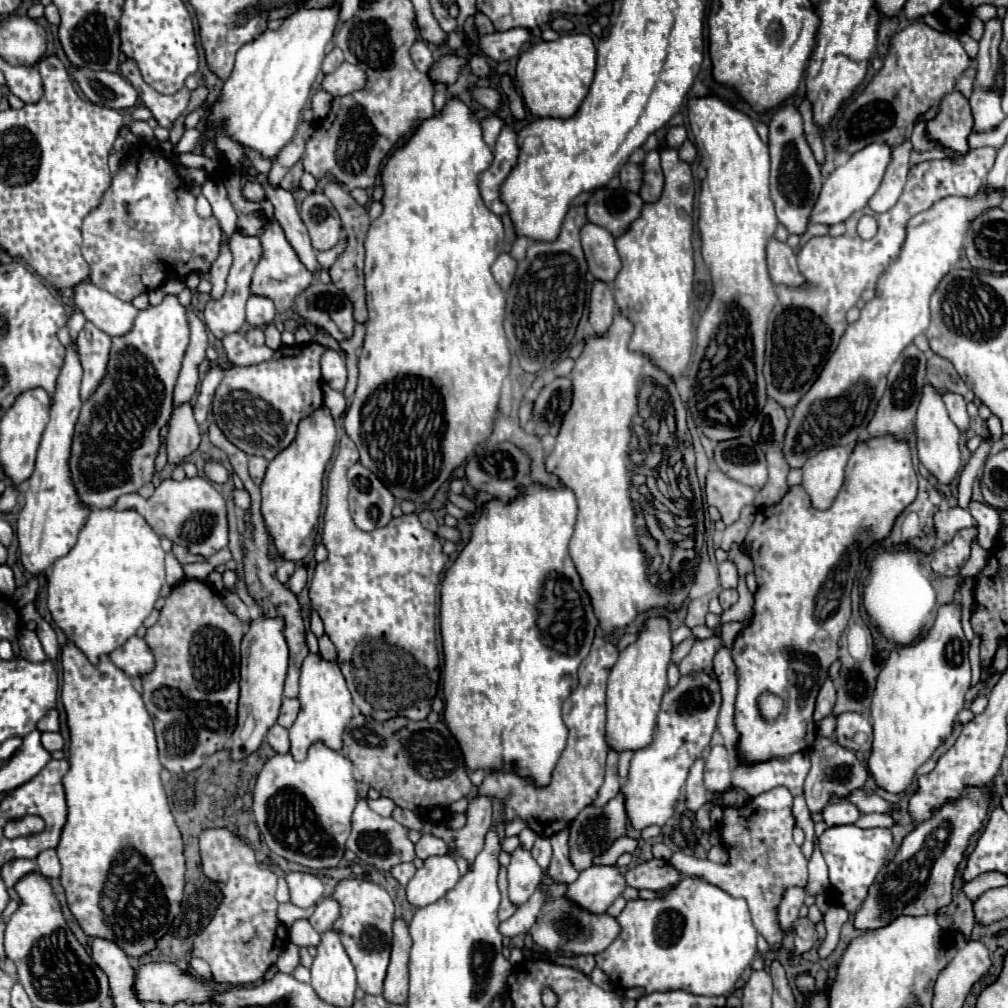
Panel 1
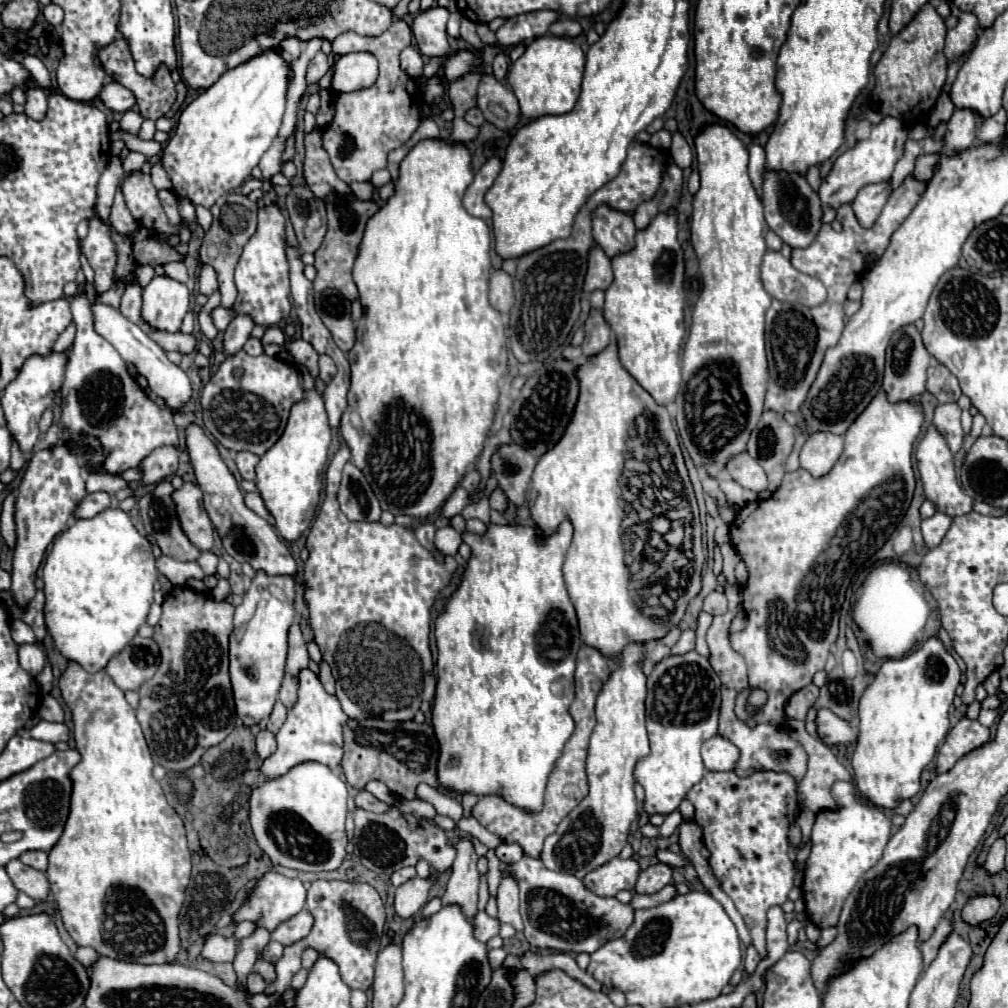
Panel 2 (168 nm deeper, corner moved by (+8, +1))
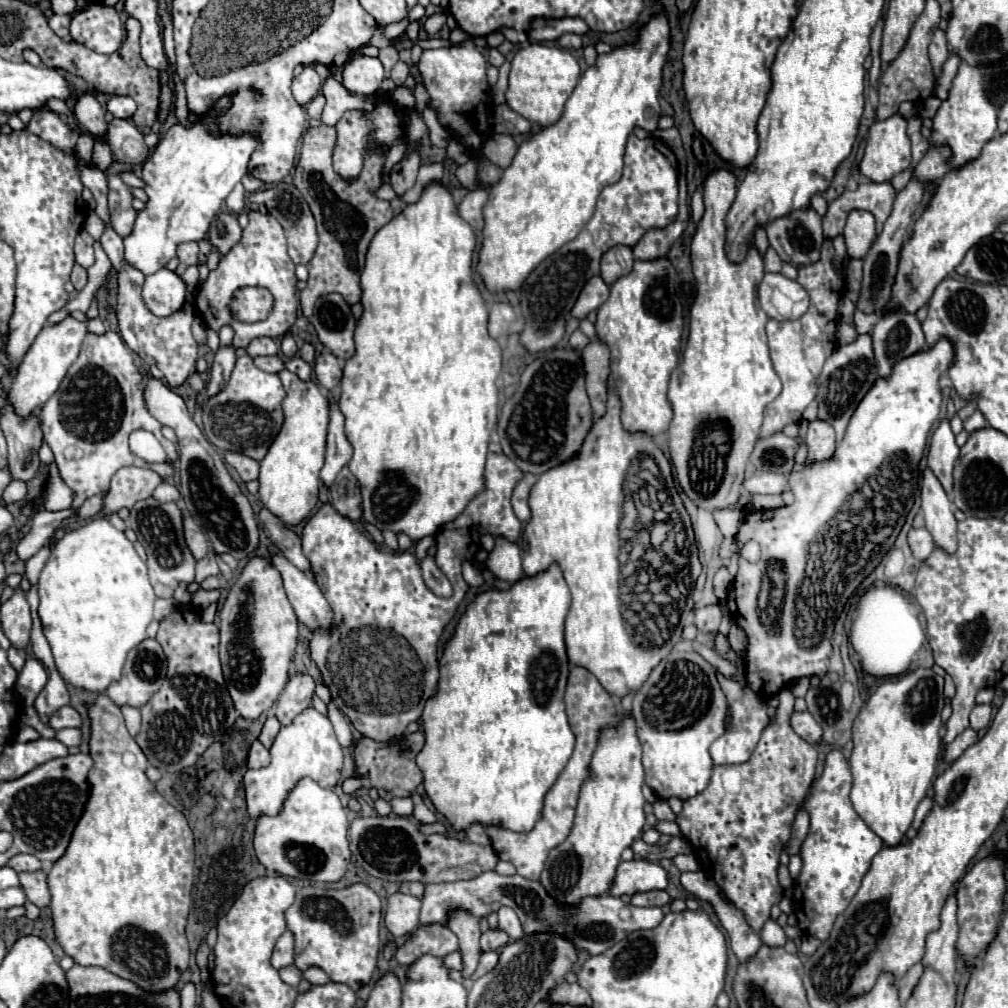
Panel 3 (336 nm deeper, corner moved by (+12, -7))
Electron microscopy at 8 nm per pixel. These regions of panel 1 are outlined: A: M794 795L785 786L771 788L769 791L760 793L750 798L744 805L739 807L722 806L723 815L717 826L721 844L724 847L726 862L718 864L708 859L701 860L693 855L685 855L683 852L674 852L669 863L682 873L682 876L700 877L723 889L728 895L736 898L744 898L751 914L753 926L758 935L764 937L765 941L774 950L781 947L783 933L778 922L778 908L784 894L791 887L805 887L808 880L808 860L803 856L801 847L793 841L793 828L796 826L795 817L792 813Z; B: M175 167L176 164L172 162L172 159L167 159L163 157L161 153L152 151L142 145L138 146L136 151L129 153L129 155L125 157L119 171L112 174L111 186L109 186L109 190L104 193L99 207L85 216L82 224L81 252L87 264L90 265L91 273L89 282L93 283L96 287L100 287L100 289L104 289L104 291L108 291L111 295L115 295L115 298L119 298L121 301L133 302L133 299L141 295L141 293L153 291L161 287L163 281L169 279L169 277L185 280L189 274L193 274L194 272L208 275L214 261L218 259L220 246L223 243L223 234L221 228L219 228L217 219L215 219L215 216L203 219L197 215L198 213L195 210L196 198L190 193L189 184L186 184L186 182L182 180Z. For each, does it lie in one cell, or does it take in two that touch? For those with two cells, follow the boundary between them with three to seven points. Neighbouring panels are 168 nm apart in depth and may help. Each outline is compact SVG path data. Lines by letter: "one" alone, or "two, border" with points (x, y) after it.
A: one
B: one

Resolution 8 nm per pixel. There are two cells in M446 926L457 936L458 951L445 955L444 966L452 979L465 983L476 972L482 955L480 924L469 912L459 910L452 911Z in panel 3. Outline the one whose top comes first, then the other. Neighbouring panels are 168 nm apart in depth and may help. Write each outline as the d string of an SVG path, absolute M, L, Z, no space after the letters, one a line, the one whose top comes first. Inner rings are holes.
M466 910L452 911L446 926L457 936L458 952L463 963L461 975L465 981L469 981L482 955L479 921Z
M451 952L444 957L444 966L447 970L450 970L450 977L457 982L465 983L465 979L462 977L461 972L463 970L463 963L459 952Z

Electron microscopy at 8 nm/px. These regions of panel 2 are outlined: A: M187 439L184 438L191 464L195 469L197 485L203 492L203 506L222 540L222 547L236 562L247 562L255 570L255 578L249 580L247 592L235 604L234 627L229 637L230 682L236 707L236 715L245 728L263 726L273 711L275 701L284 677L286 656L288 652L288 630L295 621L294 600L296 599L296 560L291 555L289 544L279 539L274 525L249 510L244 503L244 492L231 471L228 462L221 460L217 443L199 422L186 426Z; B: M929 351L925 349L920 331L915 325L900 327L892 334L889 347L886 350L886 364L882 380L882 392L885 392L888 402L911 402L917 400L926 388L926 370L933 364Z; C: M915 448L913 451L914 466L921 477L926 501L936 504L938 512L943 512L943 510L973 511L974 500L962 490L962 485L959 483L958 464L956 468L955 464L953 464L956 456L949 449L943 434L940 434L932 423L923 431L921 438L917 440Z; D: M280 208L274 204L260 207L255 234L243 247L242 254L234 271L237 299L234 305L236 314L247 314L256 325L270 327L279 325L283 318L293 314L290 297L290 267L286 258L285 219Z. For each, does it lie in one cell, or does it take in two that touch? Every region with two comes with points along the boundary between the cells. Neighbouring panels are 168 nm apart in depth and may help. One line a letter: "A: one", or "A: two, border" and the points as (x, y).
A: two, border (255, 571), (262, 570), (269, 575), (283, 574), (294, 578)
B: one
C: one
D: one

